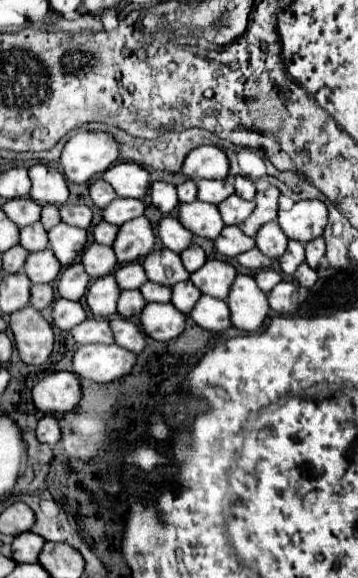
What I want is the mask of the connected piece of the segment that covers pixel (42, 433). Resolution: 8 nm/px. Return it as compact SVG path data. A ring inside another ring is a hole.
M43 416L37 424L37 440L43 444L55 446L59 438L61 438L61 430L59 430L57 420L53 416Z

